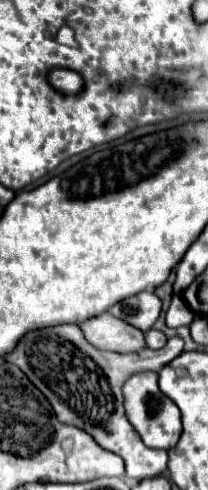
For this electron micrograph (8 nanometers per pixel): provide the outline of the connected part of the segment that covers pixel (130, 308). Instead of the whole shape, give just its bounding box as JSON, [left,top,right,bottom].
[108,292,160,332]

